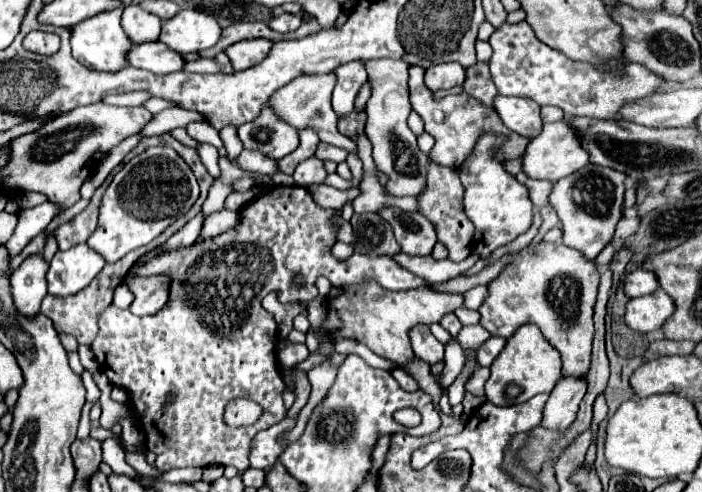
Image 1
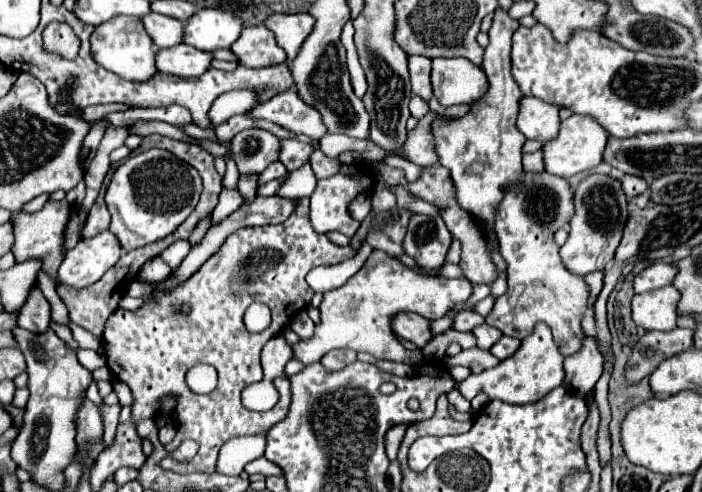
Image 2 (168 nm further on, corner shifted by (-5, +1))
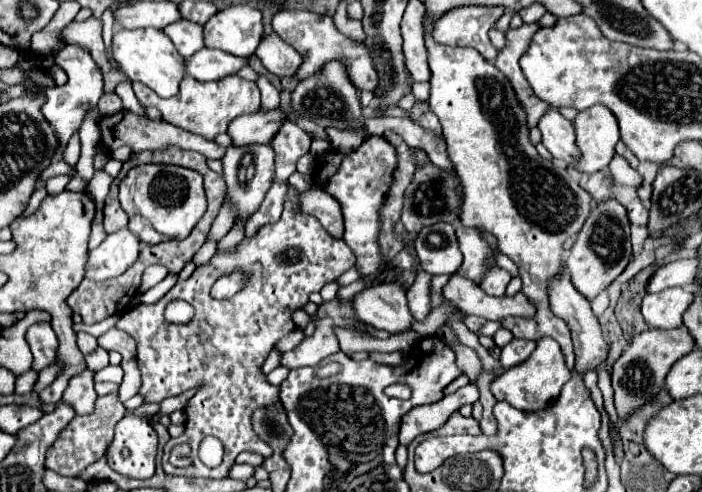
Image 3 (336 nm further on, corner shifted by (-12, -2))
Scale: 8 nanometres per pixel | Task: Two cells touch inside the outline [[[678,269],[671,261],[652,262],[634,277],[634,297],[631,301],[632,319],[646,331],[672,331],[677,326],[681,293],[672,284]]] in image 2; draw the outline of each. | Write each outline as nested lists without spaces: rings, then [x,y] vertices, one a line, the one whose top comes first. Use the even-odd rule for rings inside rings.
[[[671,261],[652,262],[634,277],[634,294],[648,293],[671,285],[677,271]]]
[[[673,284],[648,293],[634,294],[632,319],[646,331],[672,331],[677,326],[681,293]]]

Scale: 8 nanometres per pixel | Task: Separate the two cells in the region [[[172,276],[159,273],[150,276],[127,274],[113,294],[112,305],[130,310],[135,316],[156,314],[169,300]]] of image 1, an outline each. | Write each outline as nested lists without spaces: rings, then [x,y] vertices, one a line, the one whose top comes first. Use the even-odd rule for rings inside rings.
[[[159,273],[150,276],[137,276],[136,274],[127,274],[126,284],[134,294],[134,301],[130,304],[130,312],[135,316],[150,316],[156,314],[169,300],[172,276],[167,273]]]
[[[126,281],[117,286],[112,300],[112,305],[121,310],[128,310],[130,308],[130,304],[134,301],[134,294],[132,294],[131,290],[128,288]]]

